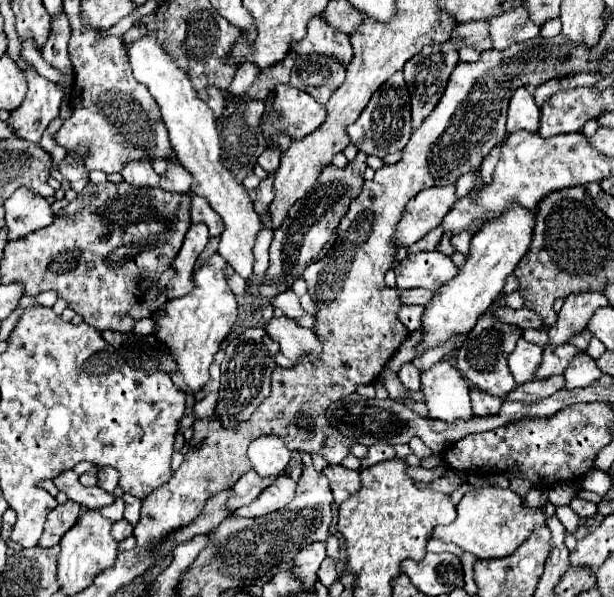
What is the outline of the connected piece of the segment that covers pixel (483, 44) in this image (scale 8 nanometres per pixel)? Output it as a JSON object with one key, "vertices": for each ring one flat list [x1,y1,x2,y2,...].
{"vertices":[[472,21,472,23,460,23,454,27,454,33,450,35,450,41,458,45,460,41,468,47,474,47,478,51,492,49,492,41,488,37,488,23,486,21]]}

